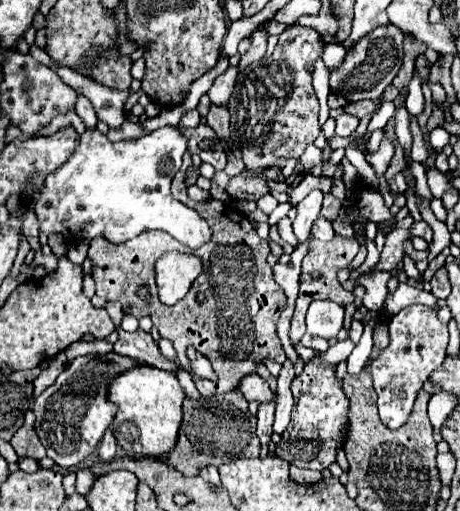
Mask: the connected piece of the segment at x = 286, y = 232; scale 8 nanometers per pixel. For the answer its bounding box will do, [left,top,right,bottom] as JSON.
[279,218,297,248]

